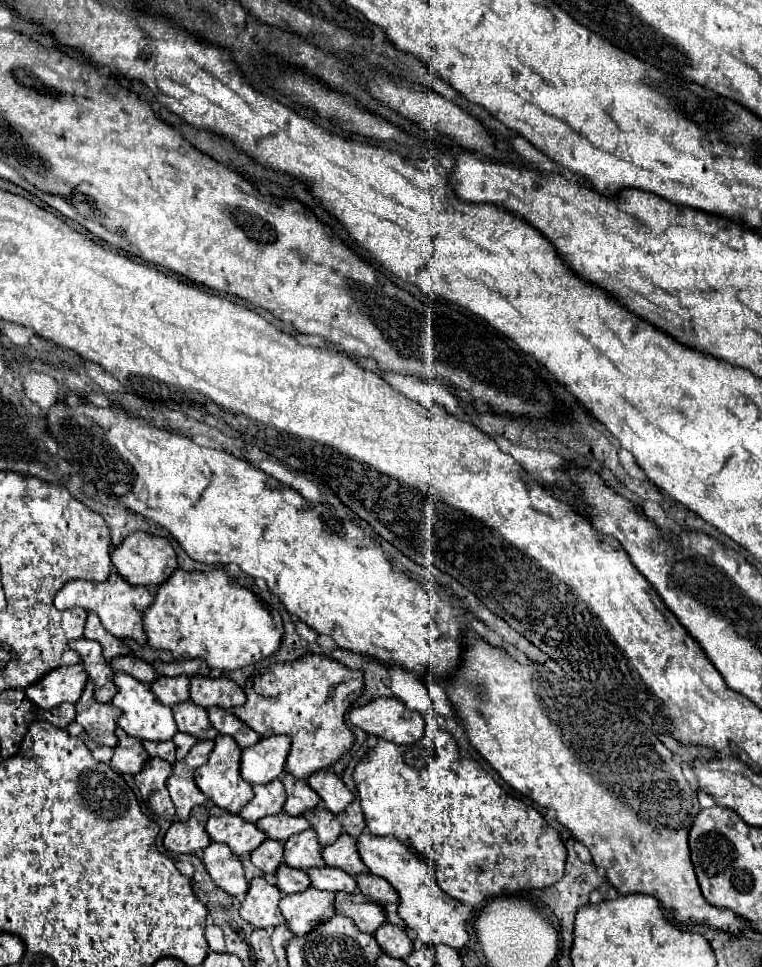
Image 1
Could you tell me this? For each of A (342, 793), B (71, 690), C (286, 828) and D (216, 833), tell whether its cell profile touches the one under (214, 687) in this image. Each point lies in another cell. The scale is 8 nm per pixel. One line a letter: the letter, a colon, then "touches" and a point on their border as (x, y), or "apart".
A: apart
B: apart
C: apart
D: apart

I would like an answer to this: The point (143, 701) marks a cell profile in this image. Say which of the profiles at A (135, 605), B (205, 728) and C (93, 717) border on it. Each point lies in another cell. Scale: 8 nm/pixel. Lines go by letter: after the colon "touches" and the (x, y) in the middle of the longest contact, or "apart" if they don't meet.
A: apart
B: touches (174, 719)
C: touches (120, 711)

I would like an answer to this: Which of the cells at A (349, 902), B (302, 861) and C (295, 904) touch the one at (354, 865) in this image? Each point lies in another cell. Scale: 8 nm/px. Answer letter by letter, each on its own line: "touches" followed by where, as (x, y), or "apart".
A: apart
B: touches (322, 856)
C: apart

